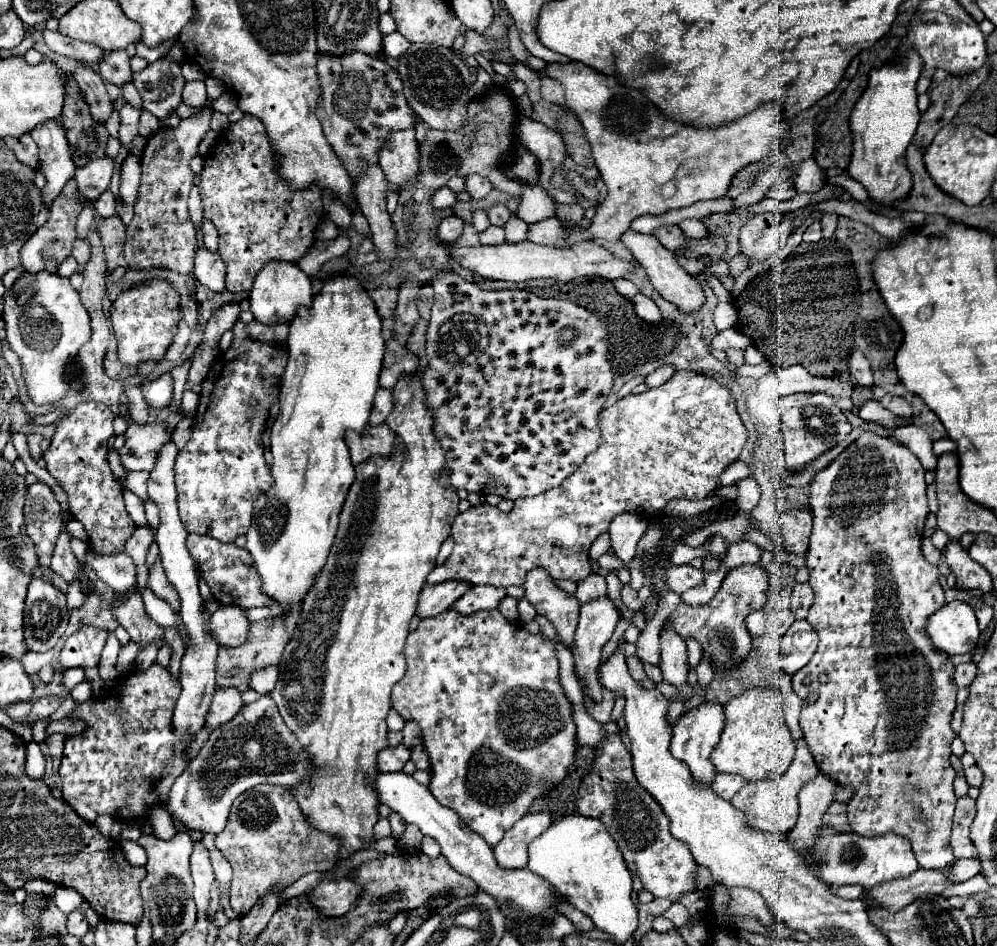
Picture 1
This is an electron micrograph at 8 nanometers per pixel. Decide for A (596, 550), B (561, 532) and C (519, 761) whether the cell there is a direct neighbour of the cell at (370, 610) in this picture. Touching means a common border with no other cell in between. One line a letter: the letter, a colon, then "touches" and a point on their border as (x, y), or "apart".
A: apart
B: touches (452, 522)
C: touches (404, 672)

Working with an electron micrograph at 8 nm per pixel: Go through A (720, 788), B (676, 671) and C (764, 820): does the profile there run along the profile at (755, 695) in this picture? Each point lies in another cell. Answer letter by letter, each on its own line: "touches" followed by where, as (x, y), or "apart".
A: touches (733, 773)
B: apart
C: touches (780, 774)

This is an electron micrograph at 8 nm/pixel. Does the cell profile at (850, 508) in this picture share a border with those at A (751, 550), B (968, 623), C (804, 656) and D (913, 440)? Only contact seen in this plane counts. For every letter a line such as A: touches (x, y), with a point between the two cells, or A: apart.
A: apart
B: touches (928, 634)
C: touches (816, 648)
D: touches (910, 451)

